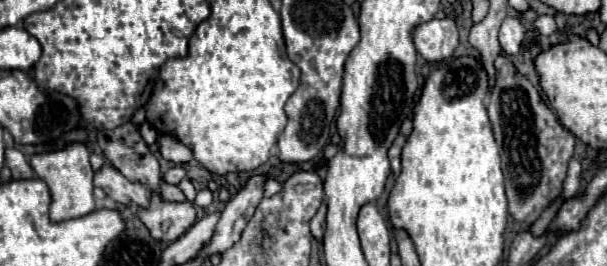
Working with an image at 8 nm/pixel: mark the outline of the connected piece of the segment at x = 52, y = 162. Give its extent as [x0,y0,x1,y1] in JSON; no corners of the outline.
[31,142,95,222]

